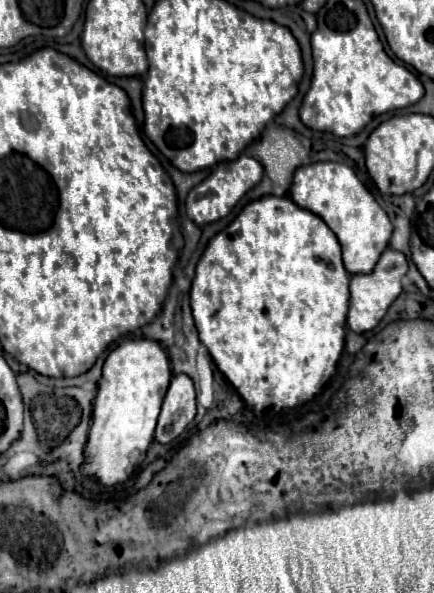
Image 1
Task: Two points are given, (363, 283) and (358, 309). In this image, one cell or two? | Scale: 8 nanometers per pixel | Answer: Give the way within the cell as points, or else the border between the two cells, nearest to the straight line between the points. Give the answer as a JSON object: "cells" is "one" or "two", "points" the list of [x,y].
{"cells":"one","points":[[356,303]]}

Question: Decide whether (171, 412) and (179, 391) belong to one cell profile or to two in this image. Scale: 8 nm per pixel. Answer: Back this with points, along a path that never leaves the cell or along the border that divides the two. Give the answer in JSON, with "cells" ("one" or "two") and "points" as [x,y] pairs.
{"cells":"one","points":[[174,400]]}

